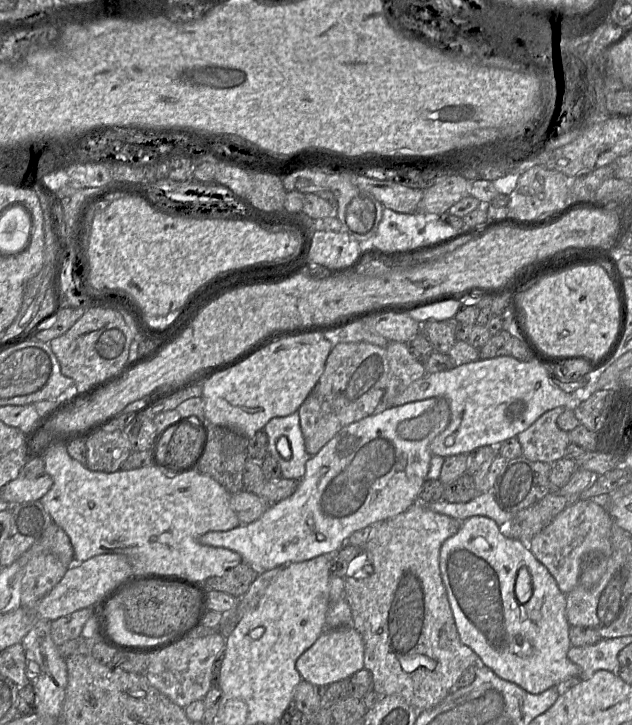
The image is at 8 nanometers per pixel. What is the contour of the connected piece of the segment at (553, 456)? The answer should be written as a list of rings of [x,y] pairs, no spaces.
[[[557,407],[541,415],[529,428],[518,434],[523,457],[530,461],[553,463],[565,457],[570,444],[569,432],[558,426],[558,418],[566,408]]]

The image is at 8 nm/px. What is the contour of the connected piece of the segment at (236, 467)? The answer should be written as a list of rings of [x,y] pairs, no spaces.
[[[206,418],[205,431],[206,443],[193,467],[212,477],[230,494],[242,491],[248,438],[235,430],[208,423]]]

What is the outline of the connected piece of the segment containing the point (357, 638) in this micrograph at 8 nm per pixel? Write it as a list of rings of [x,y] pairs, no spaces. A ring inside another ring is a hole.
[[[352,626],[325,629],[315,643],[299,656],[295,665],[302,680],[316,687],[325,687],[363,669],[364,653],[363,638]]]

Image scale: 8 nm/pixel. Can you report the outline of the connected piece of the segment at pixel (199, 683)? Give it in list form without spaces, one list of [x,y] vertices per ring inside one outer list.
[[[213,632],[201,638],[185,638],[160,651],[149,654],[146,677],[149,683],[167,696],[178,706],[185,708],[197,700],[203,700],[213,684],[213,667],[221,660],[225,651],[225,638],[219,632]]]

